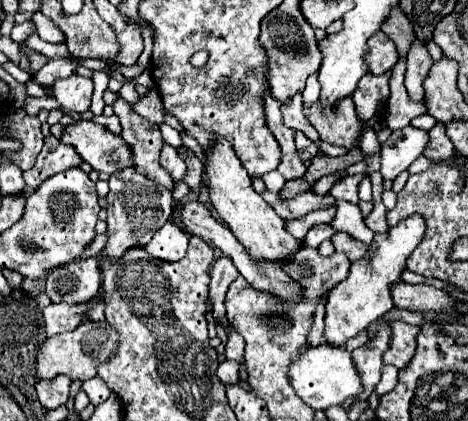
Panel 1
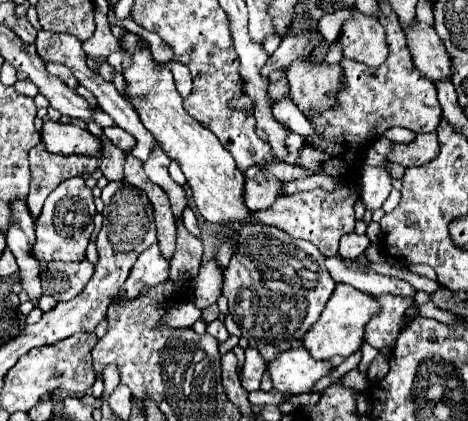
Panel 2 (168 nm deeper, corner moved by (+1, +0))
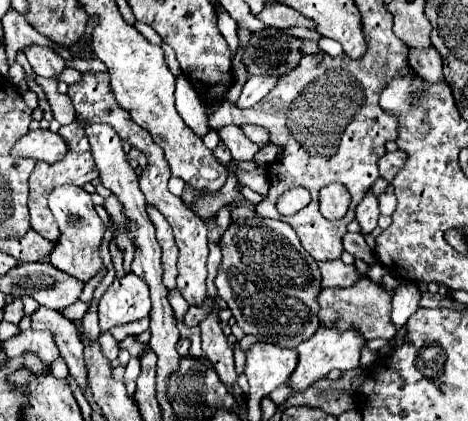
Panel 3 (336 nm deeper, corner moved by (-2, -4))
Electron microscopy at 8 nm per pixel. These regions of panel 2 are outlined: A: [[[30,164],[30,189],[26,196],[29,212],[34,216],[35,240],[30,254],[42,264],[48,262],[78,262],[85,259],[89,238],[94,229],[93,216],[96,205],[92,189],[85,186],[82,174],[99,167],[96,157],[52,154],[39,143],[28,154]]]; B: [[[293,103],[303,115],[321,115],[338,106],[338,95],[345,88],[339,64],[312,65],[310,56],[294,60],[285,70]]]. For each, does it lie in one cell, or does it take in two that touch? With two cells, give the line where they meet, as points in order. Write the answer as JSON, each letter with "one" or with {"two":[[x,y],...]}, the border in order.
{"A":{"two":[[80,176],[74,175],[64,179],[44,199],[39,214],[34,217]]},"B":"one"}

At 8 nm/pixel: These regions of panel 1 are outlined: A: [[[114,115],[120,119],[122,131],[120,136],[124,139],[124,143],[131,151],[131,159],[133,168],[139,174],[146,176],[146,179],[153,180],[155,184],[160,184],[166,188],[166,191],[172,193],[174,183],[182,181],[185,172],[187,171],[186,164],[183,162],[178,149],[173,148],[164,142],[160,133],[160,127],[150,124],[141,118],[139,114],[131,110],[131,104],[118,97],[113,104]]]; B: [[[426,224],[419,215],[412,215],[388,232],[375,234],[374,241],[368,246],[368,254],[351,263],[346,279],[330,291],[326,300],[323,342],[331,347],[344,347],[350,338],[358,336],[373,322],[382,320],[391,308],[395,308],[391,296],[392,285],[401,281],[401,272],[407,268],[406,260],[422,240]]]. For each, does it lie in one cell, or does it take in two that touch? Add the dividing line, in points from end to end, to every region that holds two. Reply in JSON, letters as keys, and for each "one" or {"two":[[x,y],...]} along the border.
{"A":{"two":[[164,142],[158,153],[158,162],[169,173],[174,182]]},"B":"one"}

